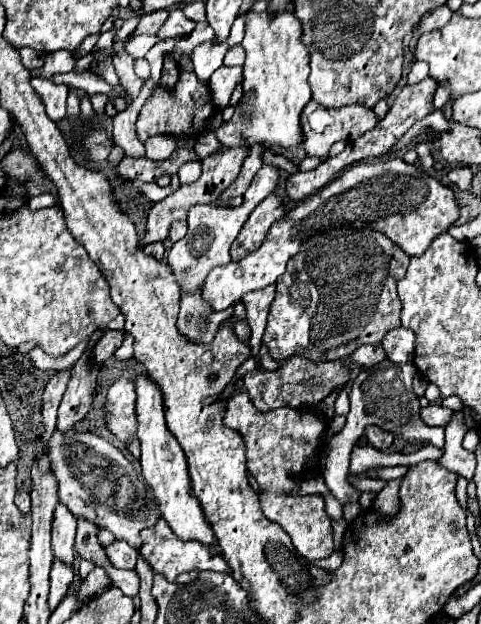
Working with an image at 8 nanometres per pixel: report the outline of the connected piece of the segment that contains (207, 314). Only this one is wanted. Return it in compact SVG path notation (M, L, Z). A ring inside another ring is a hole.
M200 290L194 294L182 294L180 314L178 314L178 330L188 336L192 342L210 342L220 328L220 322L233 315L233 306L222 314L214 314L206 302L202 304Z

